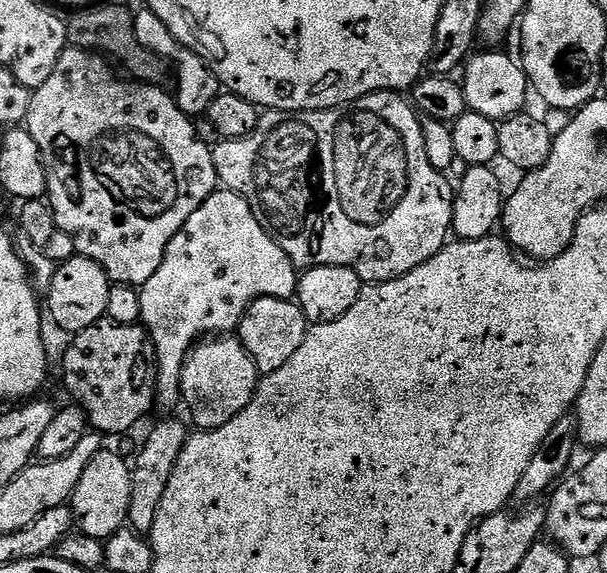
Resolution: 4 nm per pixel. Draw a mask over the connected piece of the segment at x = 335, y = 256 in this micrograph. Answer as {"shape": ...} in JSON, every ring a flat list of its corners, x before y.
{"shape":[[395,91,370,93,352,101,349,107,314,109,308,113,264,112,252,133,232,141,220,140,218,142,220,145,216,144,212,148,213,167,219,176,219,185,231,190,232,193,240,193,246,199,249,207,257,215,257,219,279,244,281,251,285,251,285,255,289,255,289,259,300,270,310,269,313,265,349,267,357,271,357,275,365,283,395,281,401,275,409,275,409,271,421,267,426,261,436,257,443,250,443,246,448,244,453,233,451,220,455,210,456,190,446,176,435,169,433,163,429,163,429,155,425,155,425,139,421,135,420,114,413,108,412,102,408,98,407,102,403,97,406,96]]}

